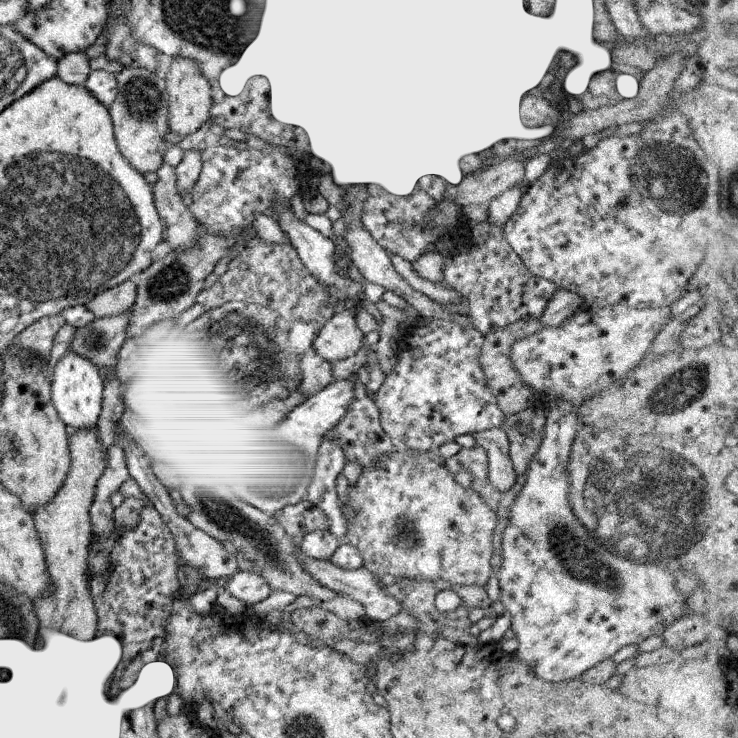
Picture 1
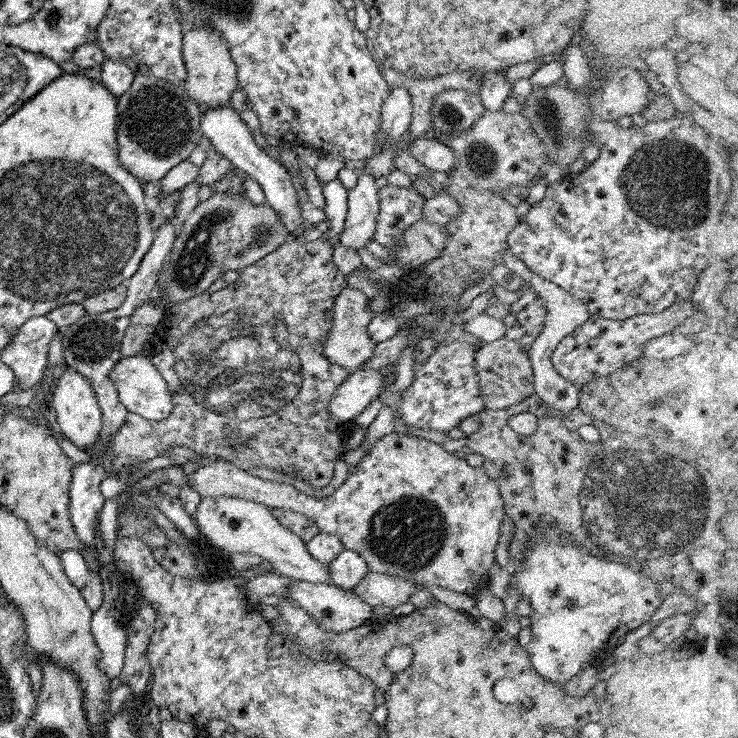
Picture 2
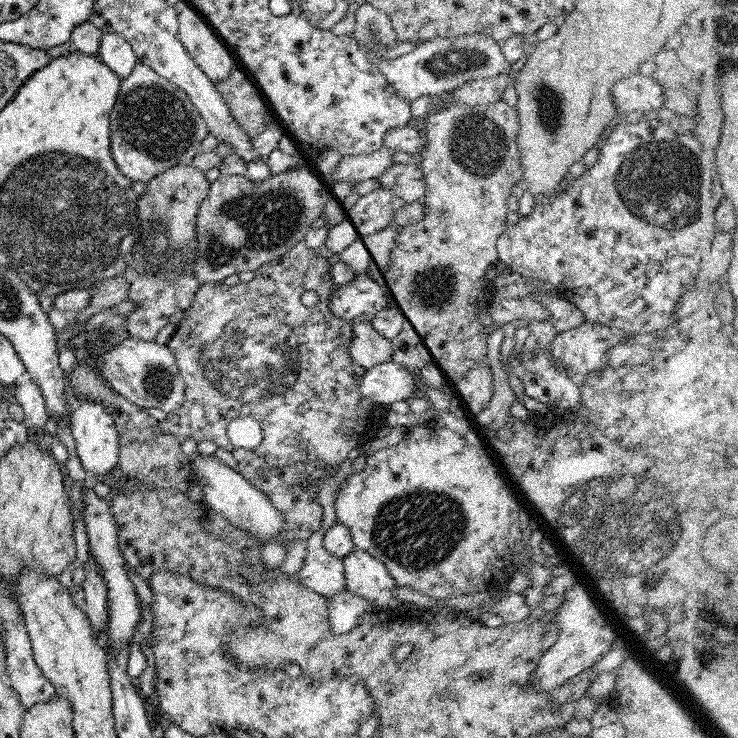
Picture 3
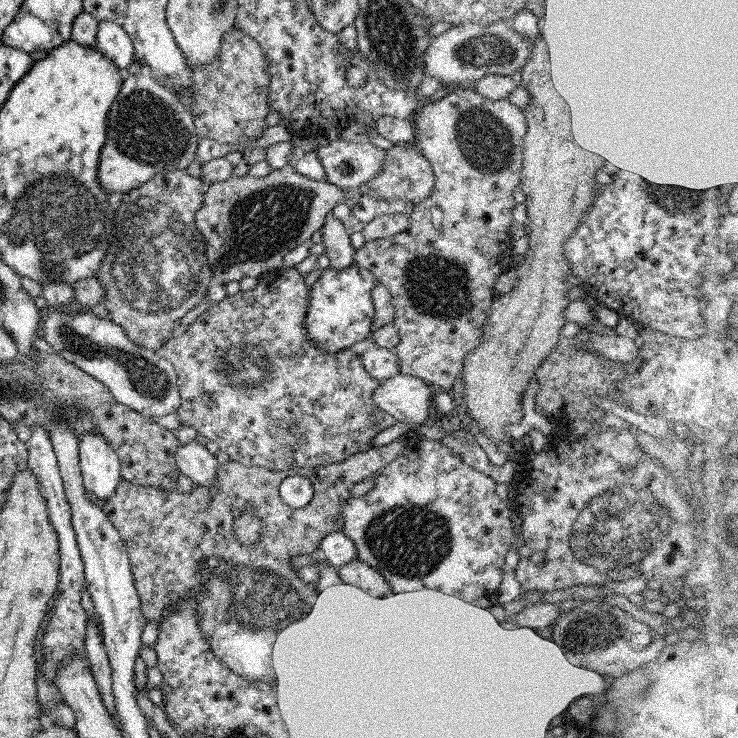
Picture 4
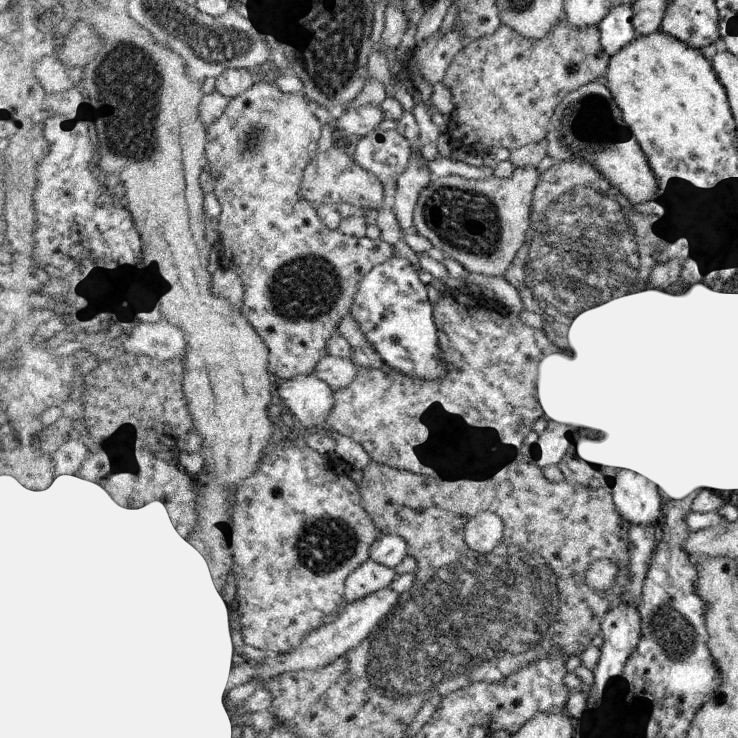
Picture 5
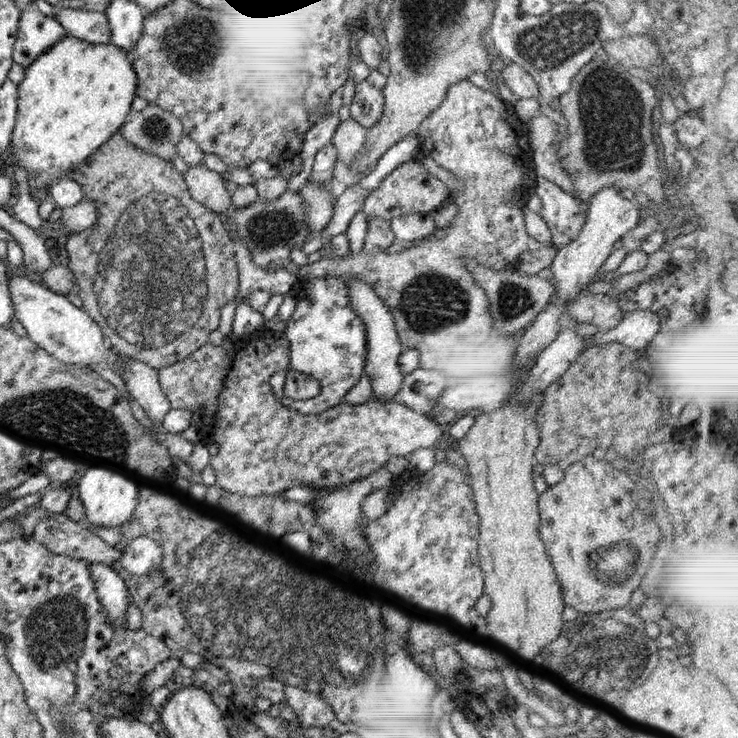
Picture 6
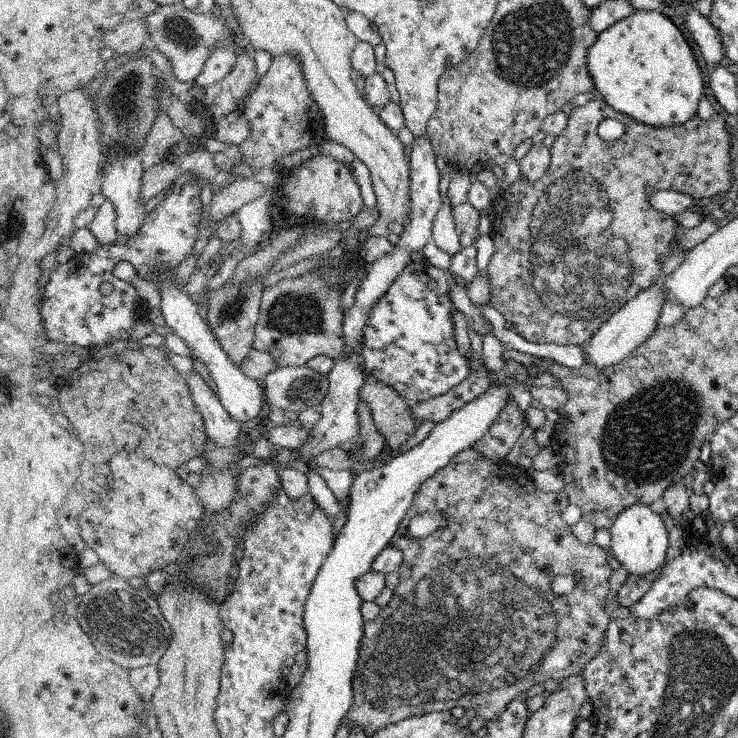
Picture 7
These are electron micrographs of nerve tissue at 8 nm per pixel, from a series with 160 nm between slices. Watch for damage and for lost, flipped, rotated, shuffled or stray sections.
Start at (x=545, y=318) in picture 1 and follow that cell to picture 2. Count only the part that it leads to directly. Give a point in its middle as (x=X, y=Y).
(x=564, y=312)

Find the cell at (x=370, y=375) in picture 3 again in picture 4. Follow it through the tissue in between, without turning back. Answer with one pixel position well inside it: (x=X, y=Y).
(x=407, y=400)

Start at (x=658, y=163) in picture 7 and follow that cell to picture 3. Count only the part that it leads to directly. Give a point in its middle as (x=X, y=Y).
(x=161, y=278)

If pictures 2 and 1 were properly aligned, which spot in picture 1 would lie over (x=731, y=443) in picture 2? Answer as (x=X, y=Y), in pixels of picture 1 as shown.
(x=730, y=444)

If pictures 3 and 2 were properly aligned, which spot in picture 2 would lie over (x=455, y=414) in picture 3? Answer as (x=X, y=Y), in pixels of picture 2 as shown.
(x=447, y=420)

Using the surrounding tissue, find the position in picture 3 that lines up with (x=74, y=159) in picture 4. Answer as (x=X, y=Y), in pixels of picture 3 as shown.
(x=80, y=154)

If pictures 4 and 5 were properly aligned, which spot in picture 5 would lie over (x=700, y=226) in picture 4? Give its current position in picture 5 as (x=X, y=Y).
(x=37, y=226)

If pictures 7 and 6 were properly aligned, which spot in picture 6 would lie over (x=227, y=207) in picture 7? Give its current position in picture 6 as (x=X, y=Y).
(x=520, y=210)

